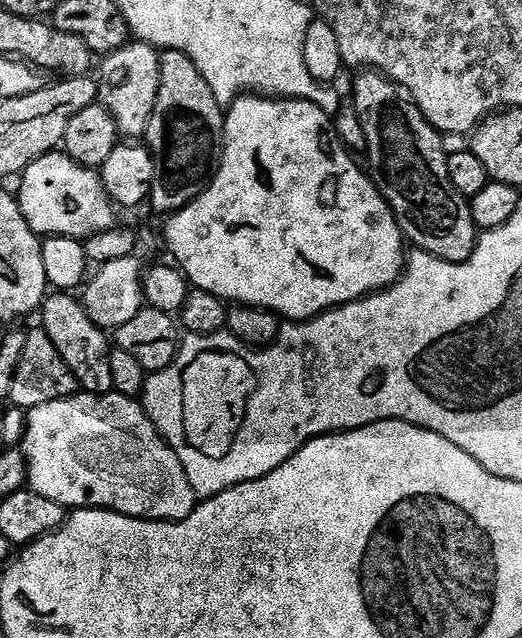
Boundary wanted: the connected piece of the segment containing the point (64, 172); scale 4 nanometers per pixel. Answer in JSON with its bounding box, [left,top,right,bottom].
[19,152,117,240]

